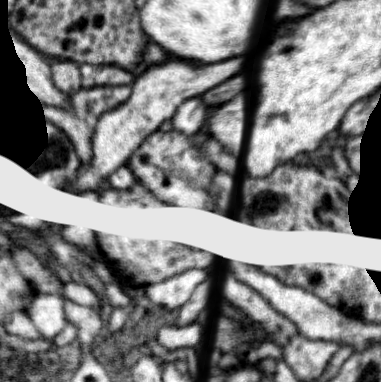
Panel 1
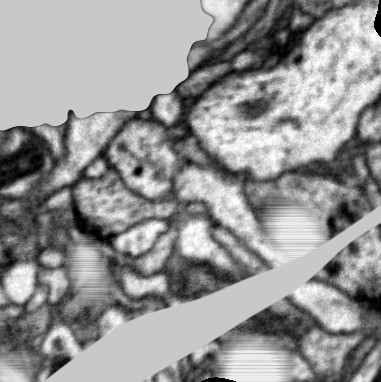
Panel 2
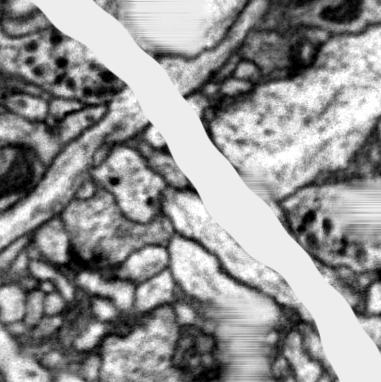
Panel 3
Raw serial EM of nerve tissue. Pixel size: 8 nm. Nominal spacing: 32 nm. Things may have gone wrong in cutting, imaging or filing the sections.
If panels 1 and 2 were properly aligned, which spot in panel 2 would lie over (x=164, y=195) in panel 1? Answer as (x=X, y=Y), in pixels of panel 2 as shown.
(x=133, y=183)

